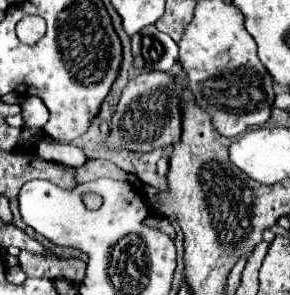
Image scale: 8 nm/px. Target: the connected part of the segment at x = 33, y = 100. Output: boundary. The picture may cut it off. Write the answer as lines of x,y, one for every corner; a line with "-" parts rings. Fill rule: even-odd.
27,96
21,102
21,116
25,120
23,128
43,128
49,120
49,110
43,106
43,100
37,96

